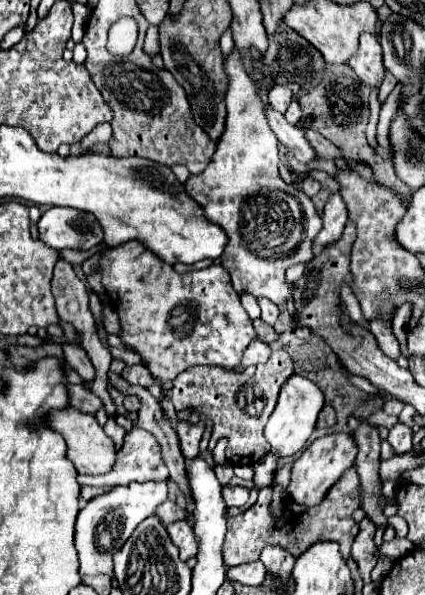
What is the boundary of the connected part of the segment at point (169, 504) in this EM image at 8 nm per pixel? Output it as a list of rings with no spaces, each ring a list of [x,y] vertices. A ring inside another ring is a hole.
[[[166,499],[162,505],[158,505],[156,509],[156,515],[162,519],[164,525],[170,525],[174,521],[180,521],[180,519],[188,519],[188,511],[186,509],[180,509],[174,501]]]

